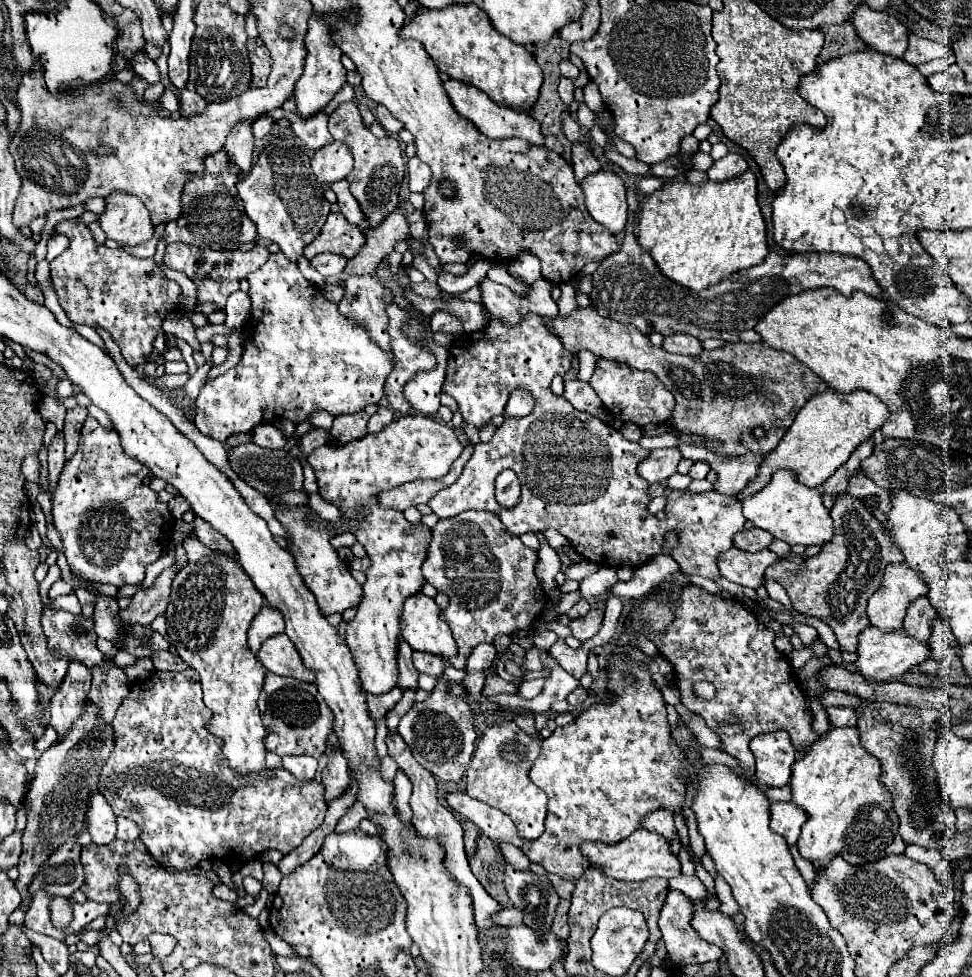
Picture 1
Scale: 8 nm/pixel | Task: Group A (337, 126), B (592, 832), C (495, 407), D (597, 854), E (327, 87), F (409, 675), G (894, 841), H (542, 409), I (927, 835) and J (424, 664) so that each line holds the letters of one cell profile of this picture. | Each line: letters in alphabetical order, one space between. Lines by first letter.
A
B
C H
D
E
F
G
I
J

